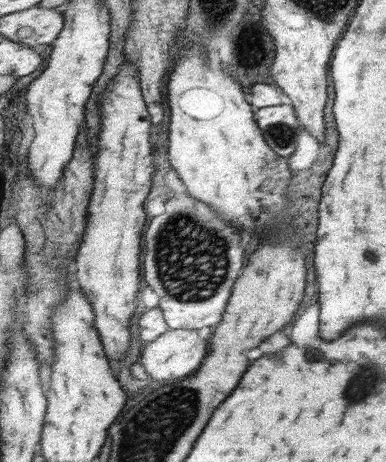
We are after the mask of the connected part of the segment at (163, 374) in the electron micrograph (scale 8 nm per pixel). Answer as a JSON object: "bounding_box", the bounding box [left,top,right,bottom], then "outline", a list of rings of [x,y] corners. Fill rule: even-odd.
{"bounding_box":[140,329,210,383],"outline":[[[172,329],[160,338],[150,341],[140,355],[140,363],[150,373],[150,380],[166,383],[170,378],[184,378],[192,375],[208,356],[210,337],[204,338],[198,329]]]}

